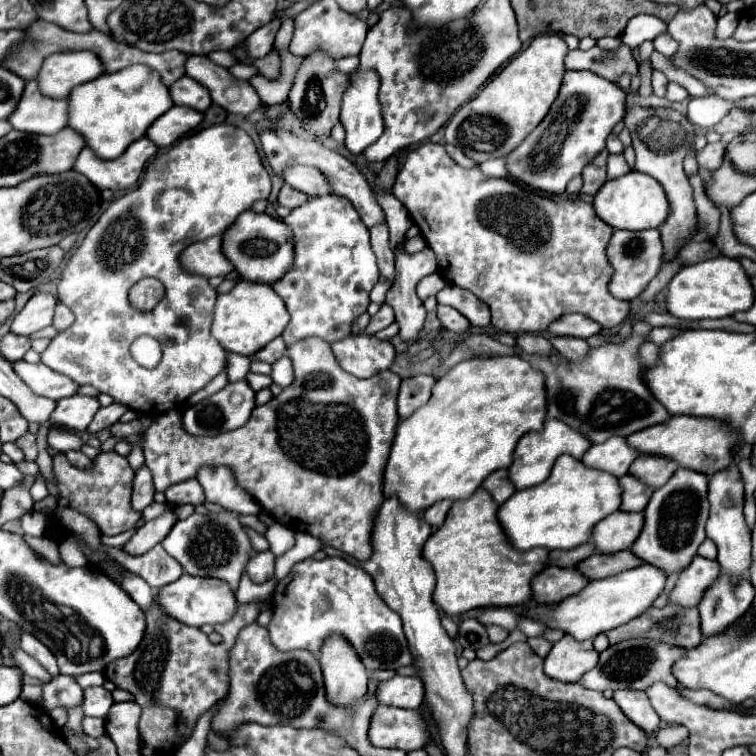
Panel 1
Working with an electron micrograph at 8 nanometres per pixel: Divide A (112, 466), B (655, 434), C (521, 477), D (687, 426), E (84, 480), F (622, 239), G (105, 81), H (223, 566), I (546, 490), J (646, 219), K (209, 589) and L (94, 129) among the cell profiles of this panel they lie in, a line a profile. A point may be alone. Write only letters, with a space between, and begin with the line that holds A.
A E
B D
C
F
G L
H
I
J
K

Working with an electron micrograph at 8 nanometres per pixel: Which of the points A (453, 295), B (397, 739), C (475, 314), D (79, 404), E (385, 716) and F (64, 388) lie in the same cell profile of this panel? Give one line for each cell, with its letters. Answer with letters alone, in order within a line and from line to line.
A C
B E
D
F

